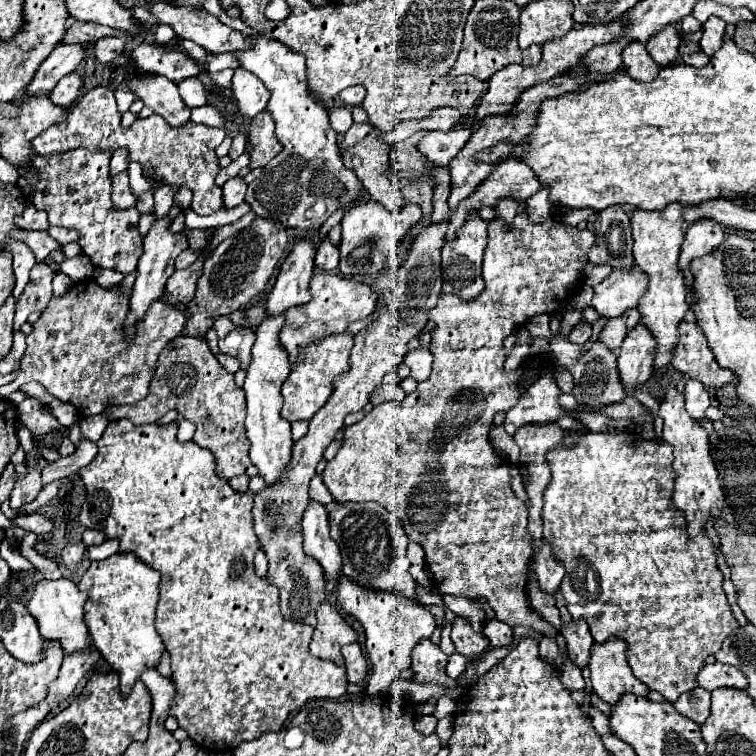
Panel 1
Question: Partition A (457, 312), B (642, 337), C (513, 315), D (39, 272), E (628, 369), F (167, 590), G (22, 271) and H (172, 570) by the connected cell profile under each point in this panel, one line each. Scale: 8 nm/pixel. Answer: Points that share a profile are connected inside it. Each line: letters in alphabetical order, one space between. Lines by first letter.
A C
B E
D
F H
G

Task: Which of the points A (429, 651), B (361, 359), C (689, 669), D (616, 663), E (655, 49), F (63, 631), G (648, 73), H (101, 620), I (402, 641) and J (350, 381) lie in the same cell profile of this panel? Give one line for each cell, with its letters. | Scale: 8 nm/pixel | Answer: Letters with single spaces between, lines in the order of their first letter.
A
B J
C
D
E
F
G
H
I

